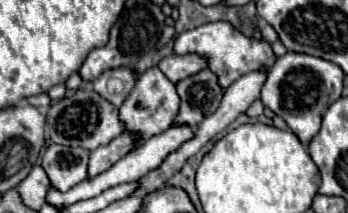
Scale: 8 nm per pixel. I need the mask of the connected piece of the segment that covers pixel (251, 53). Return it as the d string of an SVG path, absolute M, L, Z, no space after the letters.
M227 21L205 23L201 27L191 29L191 31L183 31L175 39L175 53L199 53L199 55L207 57L209 69L217 75L219 85L223 89L227 89L233 81L237 81L245 73L251 73L251 71L267 73L277 61L277 55L273 53L271 43L267 43L265 39L247 37L241 31L237 31L231 23L227 23Z

